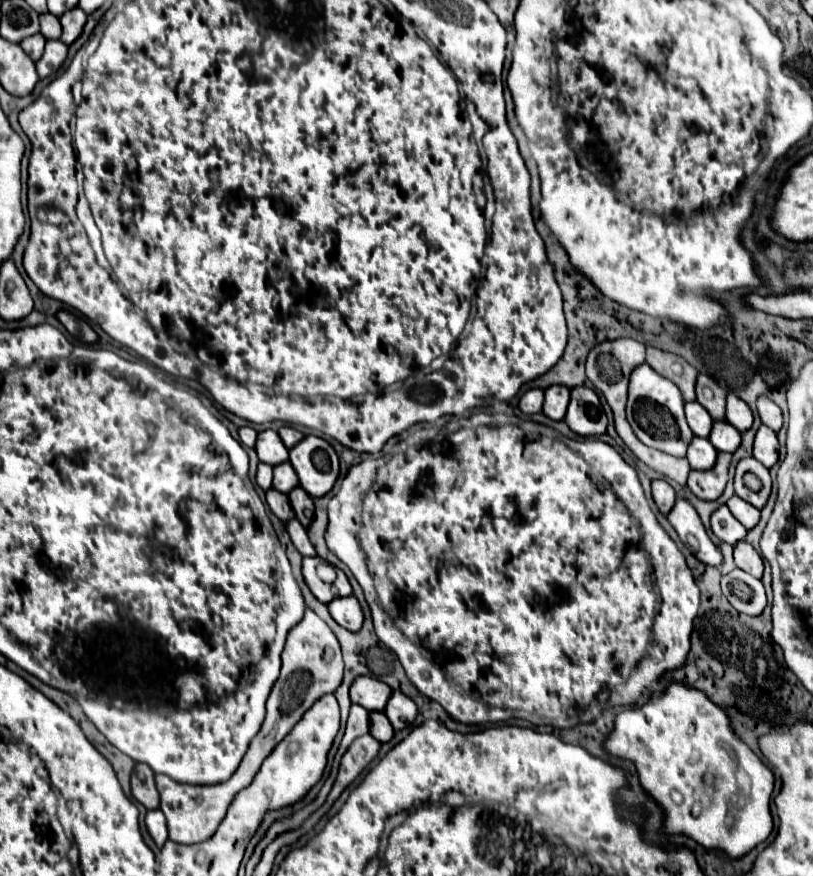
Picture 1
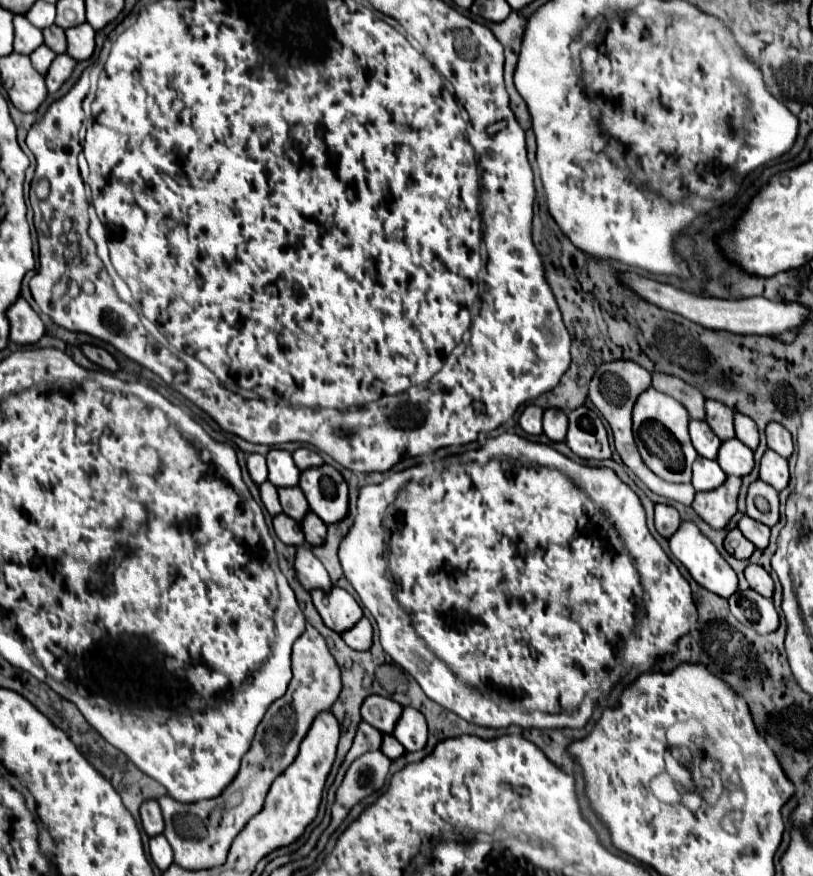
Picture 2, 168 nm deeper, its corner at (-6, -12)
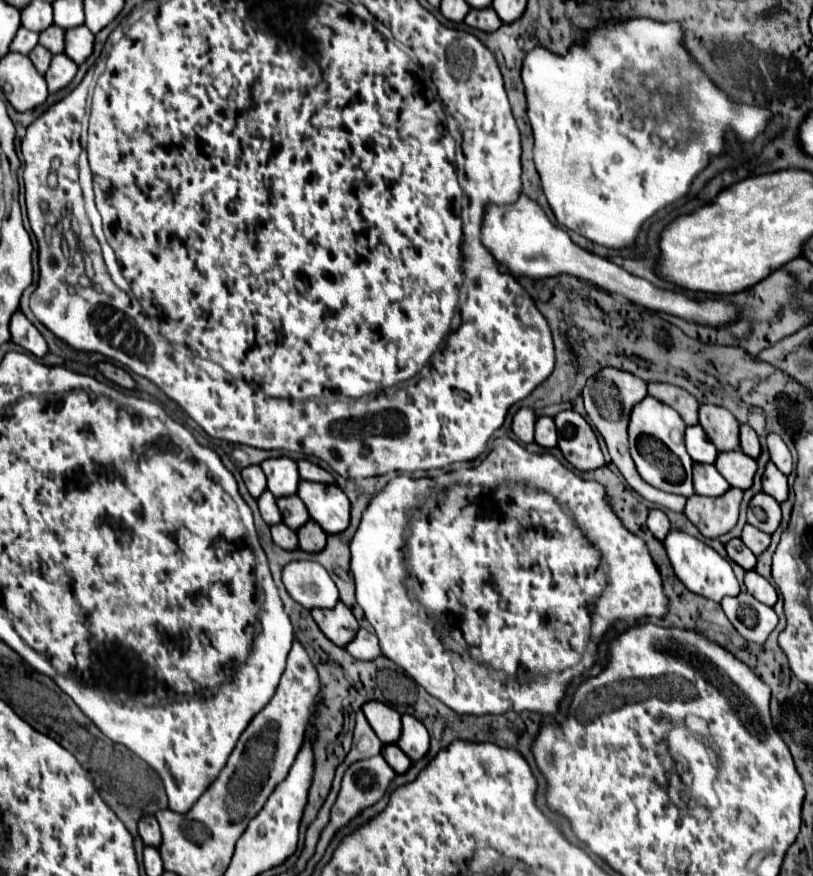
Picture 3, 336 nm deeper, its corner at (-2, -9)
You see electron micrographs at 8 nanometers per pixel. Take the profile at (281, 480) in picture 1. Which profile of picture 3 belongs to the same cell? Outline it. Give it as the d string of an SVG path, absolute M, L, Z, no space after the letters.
M287 496L287 498L279 498L277 506L283 514L283 524L289 526L291 530L301 528L305 522L309 522L309 512L305 508L305 504L301 502L299 496Z

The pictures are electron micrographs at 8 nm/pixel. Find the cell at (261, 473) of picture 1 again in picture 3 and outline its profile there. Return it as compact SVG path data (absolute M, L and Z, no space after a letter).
M265 490L263 496L259 498L259 510L261 510L261 516L267 522L267 526L273 526L273 524L281 522L281 512L275 504L275 496L269 494L269 490Z

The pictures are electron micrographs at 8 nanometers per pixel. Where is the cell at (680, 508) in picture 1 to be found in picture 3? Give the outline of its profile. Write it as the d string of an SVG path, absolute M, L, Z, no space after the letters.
M671 530L663 544L667 548L667 554L669 554L669 560L671 560L671 566L677 574L677 578L693 594L699 594L699 596L709 598L713 602L721 602L723 596L737 596L739 594L739 582L731 570L731 564L725 558L721 558L713 548L703 544L701 540L689 536L685 532L679 532L679 530Z

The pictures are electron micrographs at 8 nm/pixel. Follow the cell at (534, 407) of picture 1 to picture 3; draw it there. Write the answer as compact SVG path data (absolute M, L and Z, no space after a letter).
M521 408L513 416L513 424L511 424L513 434L523 444L531 444L533 442L533 428L535 428L535 414L533 414L533 410L531 408Z

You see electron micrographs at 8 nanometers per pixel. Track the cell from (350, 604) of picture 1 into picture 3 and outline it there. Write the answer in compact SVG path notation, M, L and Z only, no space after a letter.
M359 630L357 636L347 644L345 648L353 658L357 660L373 660L377 656L381 656L381 648L379 648L379 640L375 634L367 632L367 630Z

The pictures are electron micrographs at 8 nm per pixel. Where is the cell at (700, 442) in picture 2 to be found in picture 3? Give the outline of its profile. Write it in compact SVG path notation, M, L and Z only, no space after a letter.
M699 424L689 426L685 430L685 448L693 458L693 462L699 462L699 464L713 464L717 458L715 446L709 444L709 438L705 438L705 432L701 430Z

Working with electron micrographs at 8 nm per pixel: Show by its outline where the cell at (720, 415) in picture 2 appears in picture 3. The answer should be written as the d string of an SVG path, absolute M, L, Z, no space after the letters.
M703 404L699 408L699 426L715 444L717 452L731 452L739 448L739 422L729 410Z

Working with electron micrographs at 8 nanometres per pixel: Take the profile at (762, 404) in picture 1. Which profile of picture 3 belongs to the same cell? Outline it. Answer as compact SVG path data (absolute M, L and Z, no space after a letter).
M769 434L767 436L767 446L769 446L769 452L771 452L771 462L775 466L779 466L779 470L789 476L791 474L791 454L789 454L789 448L785 446L785 442L777 436L777 434Z

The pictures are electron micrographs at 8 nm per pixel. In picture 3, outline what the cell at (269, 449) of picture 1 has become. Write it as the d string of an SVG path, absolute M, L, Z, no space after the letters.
M269 458L261 464L261 468L267 476L267 488L271 494L275 494L275 498L297 494L297 462L293 462L291 458Z

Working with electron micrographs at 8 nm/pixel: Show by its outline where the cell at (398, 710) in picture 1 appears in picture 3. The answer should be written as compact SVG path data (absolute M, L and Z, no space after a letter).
M405 714L401 718L403 722L403 732L401 732L401 738L397 742L397 746L409 756L409 760L421 760L427 750L429 750L429 732L427 728L413 716Z

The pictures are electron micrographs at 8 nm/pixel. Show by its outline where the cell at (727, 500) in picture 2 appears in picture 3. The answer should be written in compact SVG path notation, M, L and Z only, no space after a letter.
M731 488L721 498L705 498L695 494L687 500L683 514L699 528L705 538L719 538L737 524L741 500L743 492L735 488Z

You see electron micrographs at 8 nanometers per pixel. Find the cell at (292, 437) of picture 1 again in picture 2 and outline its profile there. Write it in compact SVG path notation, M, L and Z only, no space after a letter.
M305 447L293 451L293 461L295 461L295 465L297 465L301 471L307 469L307 467L315 467L315 465L321 465L321 463L323 463L323 459L321 459L315 451L305 449Z

